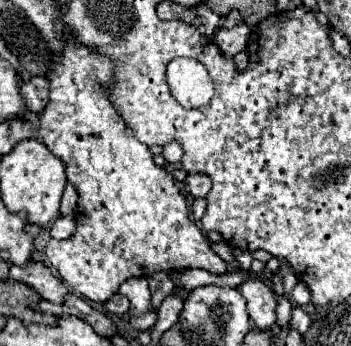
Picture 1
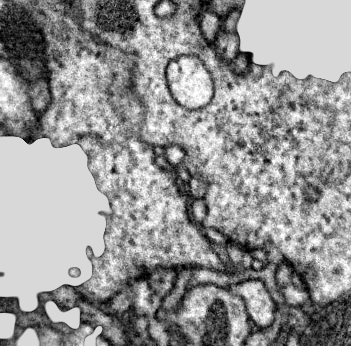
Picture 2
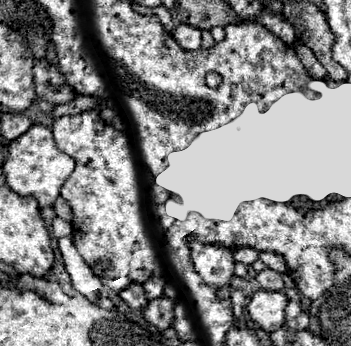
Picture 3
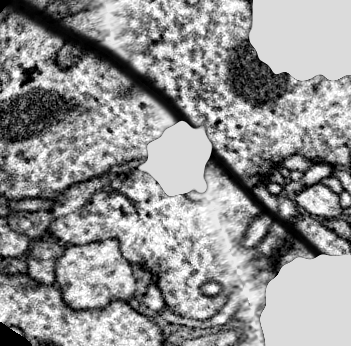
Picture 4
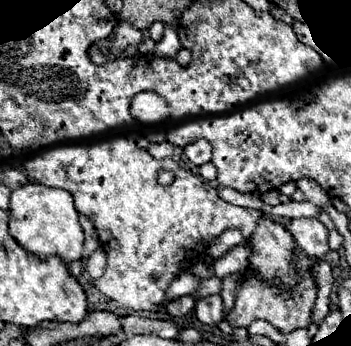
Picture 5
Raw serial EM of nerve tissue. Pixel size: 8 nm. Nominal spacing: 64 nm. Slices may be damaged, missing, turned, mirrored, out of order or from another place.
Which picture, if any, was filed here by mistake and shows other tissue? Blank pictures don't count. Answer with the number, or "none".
none

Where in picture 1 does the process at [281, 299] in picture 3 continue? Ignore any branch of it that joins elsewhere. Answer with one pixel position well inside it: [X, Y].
[262, 302]

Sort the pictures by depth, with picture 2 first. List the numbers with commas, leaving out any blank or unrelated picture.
2, 1, 5, 4, 3

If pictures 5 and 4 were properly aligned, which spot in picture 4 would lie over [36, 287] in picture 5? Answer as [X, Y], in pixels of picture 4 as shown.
[104, 337]

